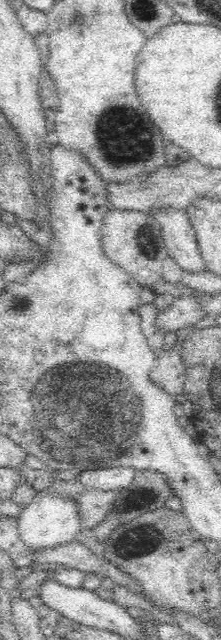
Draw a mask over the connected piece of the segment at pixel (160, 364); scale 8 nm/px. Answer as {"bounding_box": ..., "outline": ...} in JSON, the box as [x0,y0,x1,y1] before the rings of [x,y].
{"bounding_box":[150,339,186,396],"outline":[[[178,339],[175,347],[166,351],[161,349],[156,353],[157,359],[150,372],[154,385],[162,387],[166,393],[173,396],[181,395],[186,380],[186,369],[180,350],[183,342]]]}

